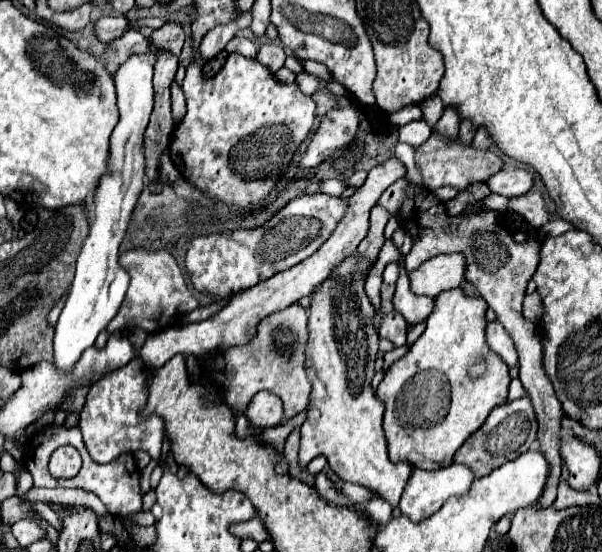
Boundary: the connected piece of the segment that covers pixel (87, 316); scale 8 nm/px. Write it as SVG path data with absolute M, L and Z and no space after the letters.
M132 55L114 75L116 97L120 121L110 139L108 151L108 173L98 181L98 189L94 193L94 221L90 225L90 233L82 245L76 265L76 277L72 281L66 305L56 325L54 333L54 367L60 373L70 373L82 353L94 345L98 333L110 323L110 319L118 313L130 277L126 269L118 261L118 249L126 235L132 211L136 207L138 195L144 187L144 133L150 121L150 113L154 107L152 93L152 65L144 55Z

